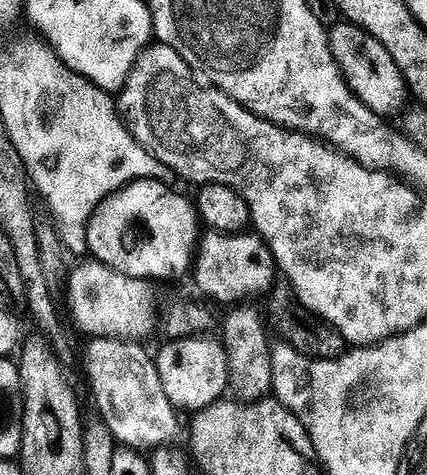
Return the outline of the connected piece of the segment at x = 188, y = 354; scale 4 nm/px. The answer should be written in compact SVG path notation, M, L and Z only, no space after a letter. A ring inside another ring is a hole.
M192 337L175 339L165 345L157 355L157 375L161 378L159 391L169 398L170 405L178 412L198 413L226 394L227 355L218 344L217 348L205 337Z

